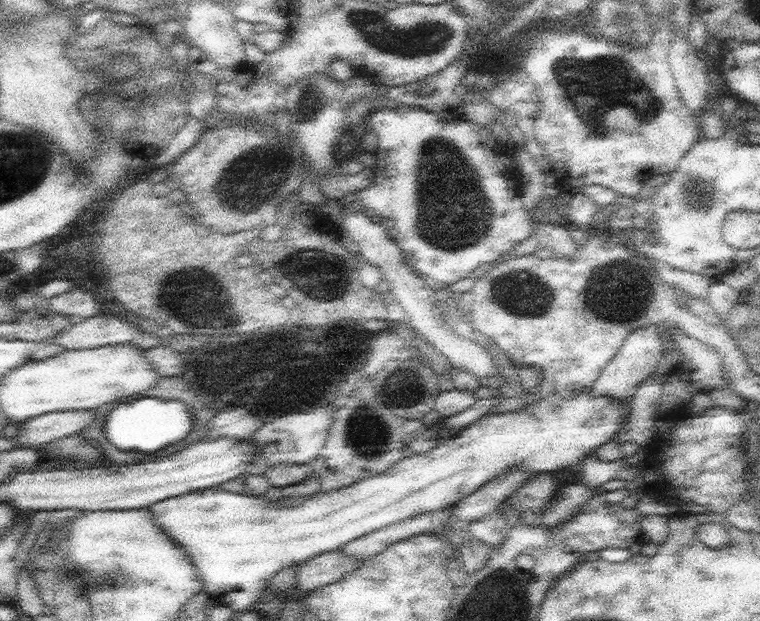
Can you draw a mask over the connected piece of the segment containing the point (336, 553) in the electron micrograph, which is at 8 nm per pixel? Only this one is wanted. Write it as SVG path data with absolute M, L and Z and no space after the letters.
M341 548L325 552L297 566L295 585L302 592L315 591L360 568L363 562L359 558L346 556Z

